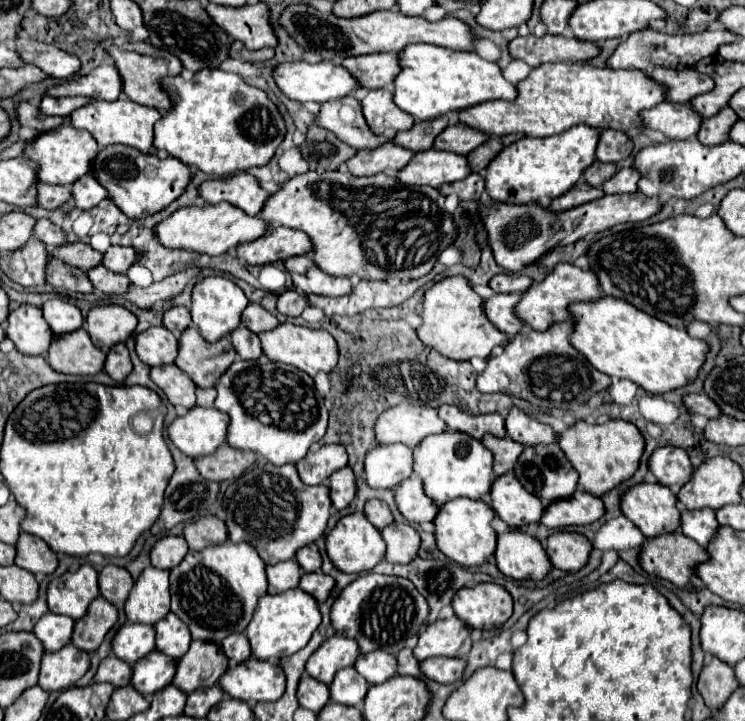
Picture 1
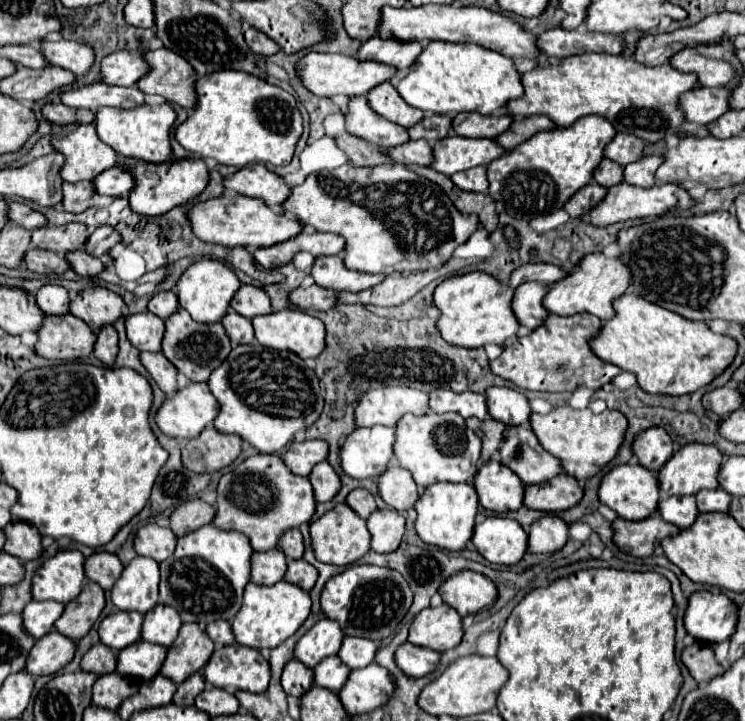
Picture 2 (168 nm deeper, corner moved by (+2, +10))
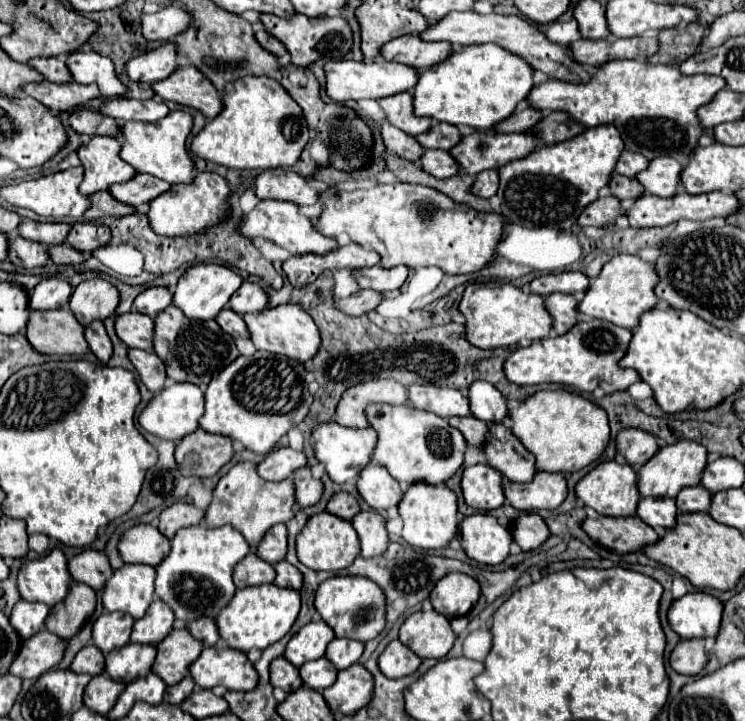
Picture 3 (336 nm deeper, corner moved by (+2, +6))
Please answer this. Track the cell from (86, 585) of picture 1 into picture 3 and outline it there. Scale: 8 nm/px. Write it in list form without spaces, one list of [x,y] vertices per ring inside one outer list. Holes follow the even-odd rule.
[[[54,548],[38,560],[28,560],[18,572],[18,592],[28,602],[42,602],[46,606],[58,604],[68,594],[68,562],[66,556]]]

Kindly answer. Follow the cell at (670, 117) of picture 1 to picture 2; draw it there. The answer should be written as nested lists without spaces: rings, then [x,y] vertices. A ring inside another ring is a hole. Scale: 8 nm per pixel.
[[[702,88],[688,90],[678,100],[678,106],[688,122],[710,124],[728,110],[728,88]]]

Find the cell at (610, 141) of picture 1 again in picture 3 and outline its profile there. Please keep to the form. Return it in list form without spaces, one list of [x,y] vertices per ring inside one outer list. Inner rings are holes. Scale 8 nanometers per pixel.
[[[624,150],[616,164],[616,172],[628,178],[634,178],[642,170],[646,170],[646,166],[648,166],[648,160],[642,154],[632,154],[630,150]]]

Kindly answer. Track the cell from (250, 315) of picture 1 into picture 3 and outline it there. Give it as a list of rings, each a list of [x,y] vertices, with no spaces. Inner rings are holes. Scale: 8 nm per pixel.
[[[244,282],[230,298],[228,306],[238,312],[238,314],[248,314],[248,312],[262,312],[268,306],[268,294],[252,282]]]

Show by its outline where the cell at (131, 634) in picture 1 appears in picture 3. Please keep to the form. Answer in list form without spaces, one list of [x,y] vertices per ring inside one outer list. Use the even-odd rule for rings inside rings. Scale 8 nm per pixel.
[[[104,612],[92,626],[94,646],[100,648],[102,654],[122,648],[126,642],[130,642],[132,624],[134,618],[126,612]]]

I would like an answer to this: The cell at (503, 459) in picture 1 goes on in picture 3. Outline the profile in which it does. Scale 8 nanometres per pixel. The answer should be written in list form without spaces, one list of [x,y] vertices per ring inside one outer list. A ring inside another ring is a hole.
[[[454,416],[454,418],[448,418],[448,422],[462,432],[462,436],[466,438],[468,444],[472,444],[476,448],[482,448],[484,440],[486,440],[486,434],[488,434],[486,422],[474,418],[474,416],[466,416],[466,418]]]

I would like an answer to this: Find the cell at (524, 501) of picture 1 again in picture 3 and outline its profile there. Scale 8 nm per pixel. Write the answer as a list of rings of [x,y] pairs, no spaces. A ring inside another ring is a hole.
[[[488,464],[466,466],[460,486],[464,502],[474,510],[488,512],[500,508],[506,502],[502,494],[502,474]]]

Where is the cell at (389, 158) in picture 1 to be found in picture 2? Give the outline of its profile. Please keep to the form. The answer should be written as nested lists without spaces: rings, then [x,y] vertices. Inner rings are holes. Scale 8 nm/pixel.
[[[408,140],[402,146],[386,148],[386,154],[390,154],[390,158],[394,158],[394,162],[402,162],[402,164],[428,166],[432,162],[430,144],[426,140]]]

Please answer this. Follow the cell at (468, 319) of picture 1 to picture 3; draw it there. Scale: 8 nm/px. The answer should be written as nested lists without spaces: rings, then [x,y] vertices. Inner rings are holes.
[[[496,280],[496,282],[468,284],[460,302],[460,312],[468,320],[466,324],[468,342],[478,348],[514,346],[522,338],[542,340],[552,330],[552,318],[544,306],[544,298],[532,292],[522,292],[510,282]]]

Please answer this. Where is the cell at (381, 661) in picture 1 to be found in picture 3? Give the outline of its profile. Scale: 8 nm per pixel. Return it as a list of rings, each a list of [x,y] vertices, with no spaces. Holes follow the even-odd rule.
[[[334,638],[328,648],[326,648],[326,658],[338,668],[338,670],[344,670],[352,664],[356,664],[360,660],[364,652],[364,644],[362,642],[354,642],[354,640],[348,640],[348,638]]]

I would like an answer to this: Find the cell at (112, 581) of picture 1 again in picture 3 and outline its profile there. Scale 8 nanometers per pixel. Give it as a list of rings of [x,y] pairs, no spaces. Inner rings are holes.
[[[84,550],[74,558],[70,558],[68,570],[76,582],[88,584],[94,590],[100,590],[112,576],[112,568],[106,554],[98,550]]]

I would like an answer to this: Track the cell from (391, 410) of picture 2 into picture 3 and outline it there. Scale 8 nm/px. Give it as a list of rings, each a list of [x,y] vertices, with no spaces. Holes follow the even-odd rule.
[[[368,380],[356,386],[350,386],[336,404],[334,422],[348,428],[366,428],[368,420],[364,416],[364,408],[372,402],[386,402],[386,404],[404,404],[408,400],[406,388],[396,380]]]

